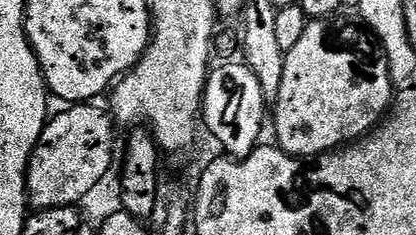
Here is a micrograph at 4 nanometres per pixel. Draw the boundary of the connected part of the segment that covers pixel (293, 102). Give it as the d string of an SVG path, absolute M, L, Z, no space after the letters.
M319 18L306 21L299 44L285 54L283 85L271 110L271 126L277 129L276 145L296 158L328 154L370 133L384 119L395 97L388 62L378 43L360 25L340 26L333 21L337 20Z

